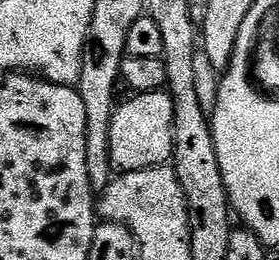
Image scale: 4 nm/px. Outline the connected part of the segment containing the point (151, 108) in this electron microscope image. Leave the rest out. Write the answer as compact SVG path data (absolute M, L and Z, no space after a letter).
M169 90L134 93L114 108L110 122L110 161L119 172L139 171L171 162L174 154L174 106Z

